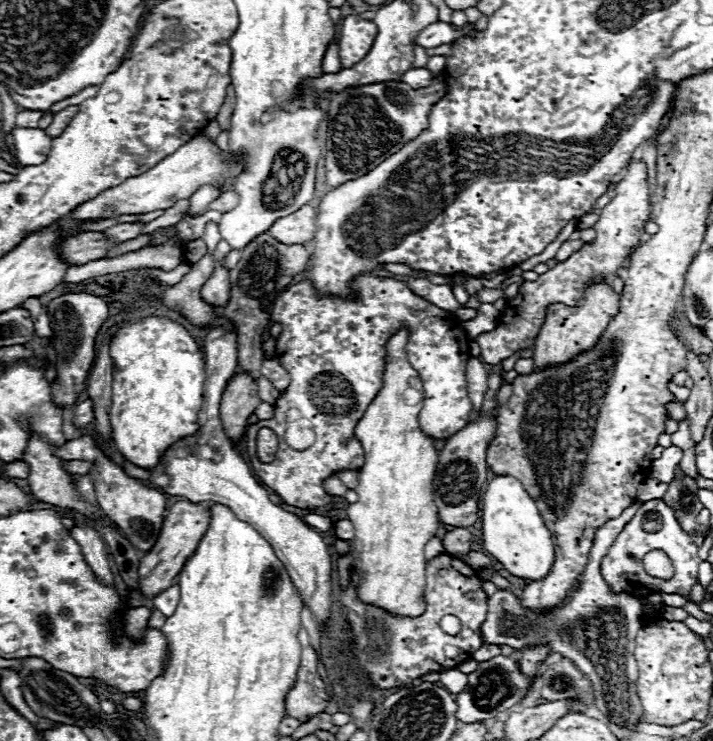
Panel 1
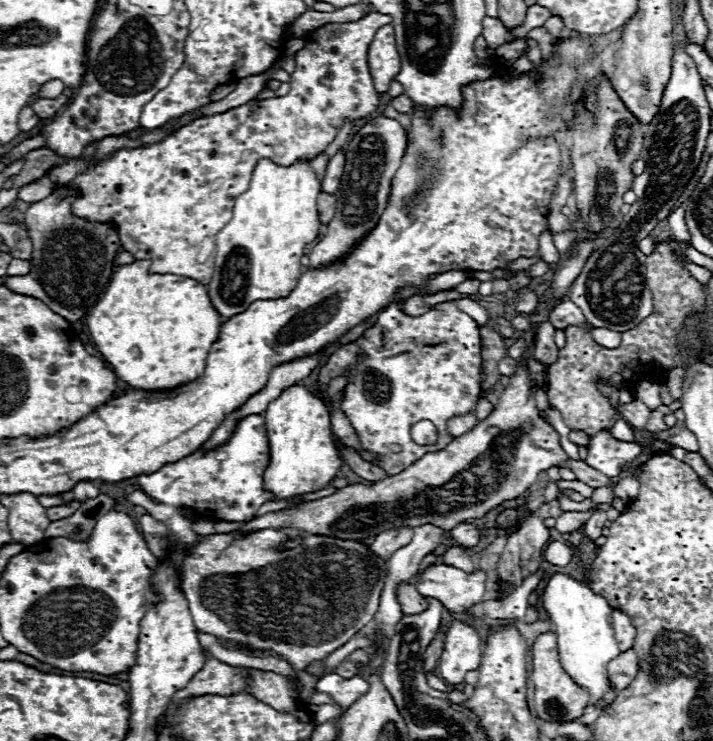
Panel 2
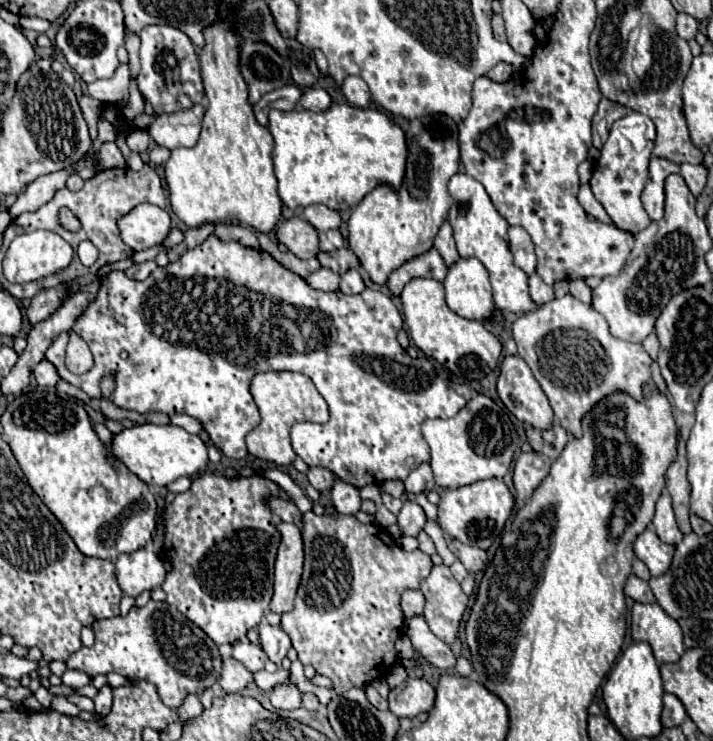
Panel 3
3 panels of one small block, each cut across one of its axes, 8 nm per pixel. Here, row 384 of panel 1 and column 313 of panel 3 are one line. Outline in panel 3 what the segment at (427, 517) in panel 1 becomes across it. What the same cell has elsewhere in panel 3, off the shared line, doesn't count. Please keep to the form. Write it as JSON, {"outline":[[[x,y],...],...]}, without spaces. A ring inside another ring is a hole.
{"outline":[[[264,372],[256,374],[252,380],[252,396],[254,402],[260,410],[260,424],[246,436],[246,446],[248,452],[260,460],[274,462],[278,466],[288,466],[294,462],[296,454],[290,446],[290,428],[296,422],[306,422],[306,420],[320,420],[328,422],[328,404],[316,390],[314,382],[300,374],[300,372]]]}

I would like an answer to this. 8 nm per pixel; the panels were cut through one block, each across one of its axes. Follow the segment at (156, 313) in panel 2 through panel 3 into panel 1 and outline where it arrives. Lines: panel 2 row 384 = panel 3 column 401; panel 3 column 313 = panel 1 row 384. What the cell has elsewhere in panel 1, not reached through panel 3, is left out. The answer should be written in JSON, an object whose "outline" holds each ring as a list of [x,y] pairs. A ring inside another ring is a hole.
{"outline":[[[148,316],[136,322],[126,322],[126,326],[116,332],[110,342],[110,356],[114,360],[110,406],[112,442],[128,462],[150,470],[160,462],[160,456],[178,442],[178,438],[188,438],[198,432],[196,422],[204,394],[204,354],[184,326],[170,322],[168,318]]]}

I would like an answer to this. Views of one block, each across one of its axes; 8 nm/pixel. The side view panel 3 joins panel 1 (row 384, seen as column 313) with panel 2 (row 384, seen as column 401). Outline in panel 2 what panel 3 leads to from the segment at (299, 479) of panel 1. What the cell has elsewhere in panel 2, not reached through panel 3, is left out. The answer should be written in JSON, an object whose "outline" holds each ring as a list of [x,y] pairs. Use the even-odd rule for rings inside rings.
{"outline":[[[456,300],[434,304],[426,314],[416,318],[406,316],[400,310],[400,302],[390,302],[388,308],[376,316],[372,328],[368,328],[358,340],[344,344],[330,354],[330,358],[318,372],[316,392],[324,392],[334,378],[342,376],[348,370],[348,384],[344,386],[344,398],[340,406],[346,418],[352,422],[352,428],[356,430],[360,444],[366,450],[360,456],[374,462],[374,456],[380,454],[384,460],[378,466],[382,466],[390,476],[394,476],[406,470],[418,458],[422,458],[422,454],[448,446],[454,438],[448,434],[450,418],[458,414],[468,414],[476,408],[476,402],[480,398],[480,352],[480,326],[468,314],[458,310]],[[420,420],[430,420],[438,428],[438,440],[434,444],[420,446],[414,444],[414,440],[410,438],[410,428]]]}

